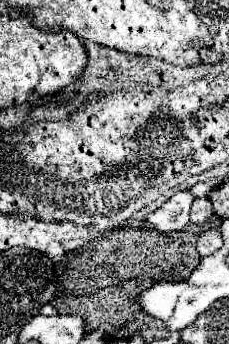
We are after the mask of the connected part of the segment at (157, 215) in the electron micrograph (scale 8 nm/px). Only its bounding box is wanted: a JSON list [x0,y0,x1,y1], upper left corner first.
[145,190,193,232]

